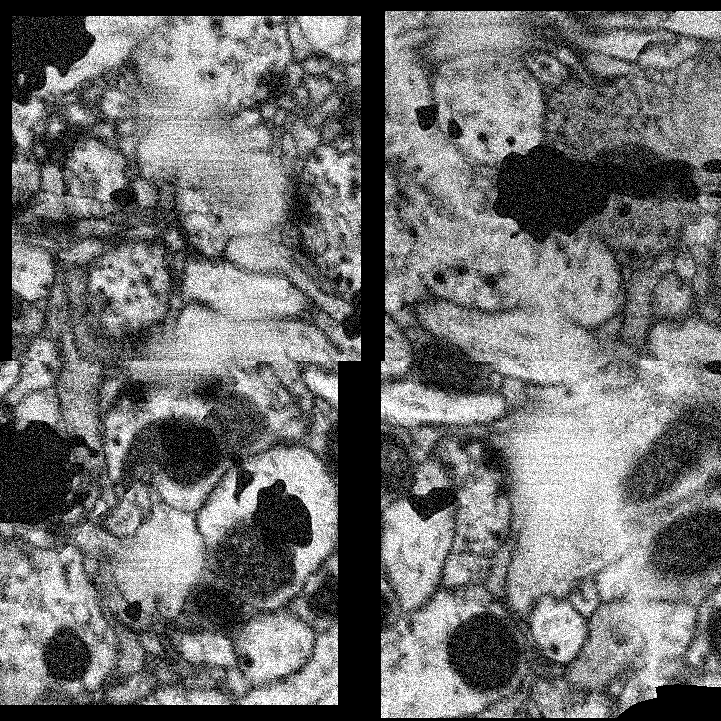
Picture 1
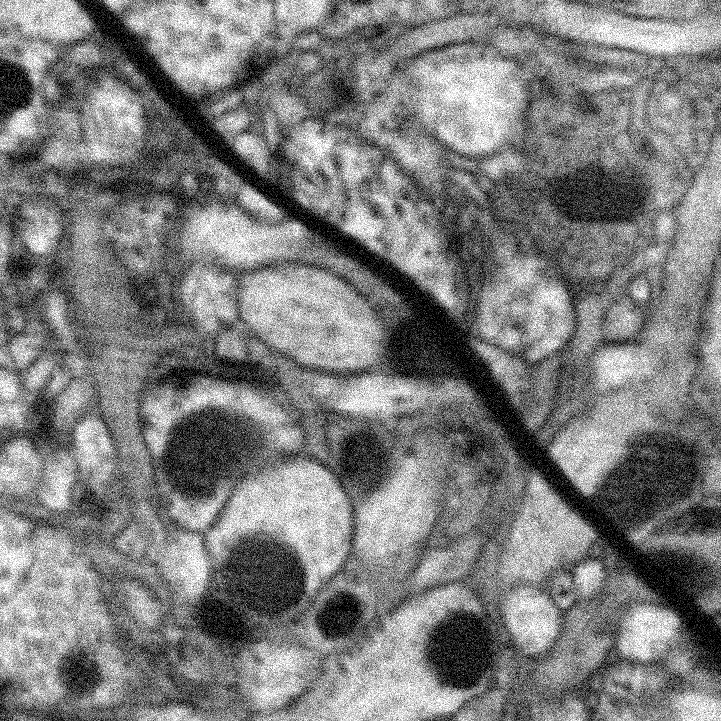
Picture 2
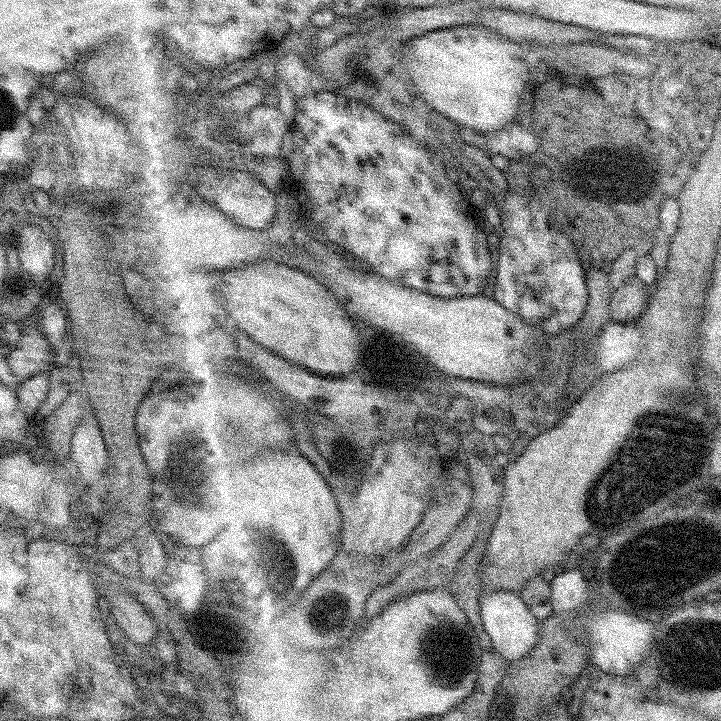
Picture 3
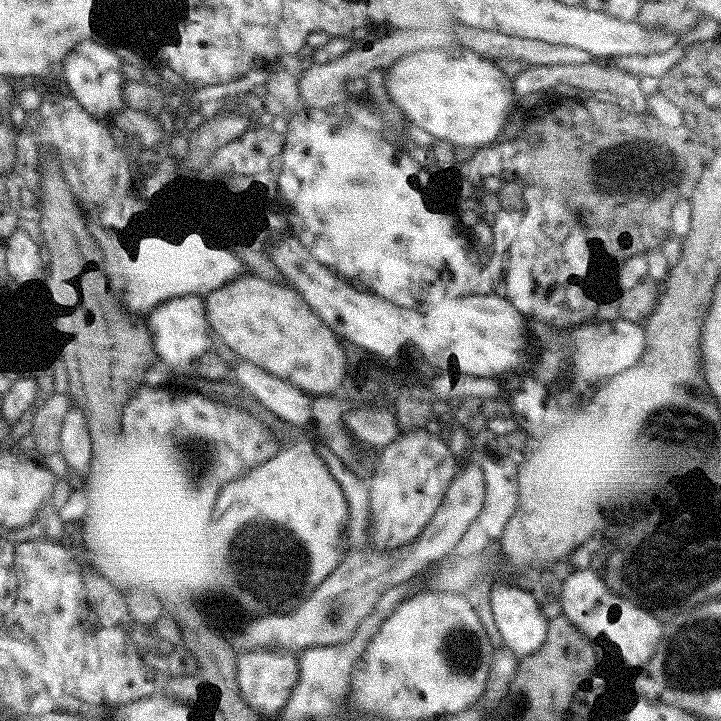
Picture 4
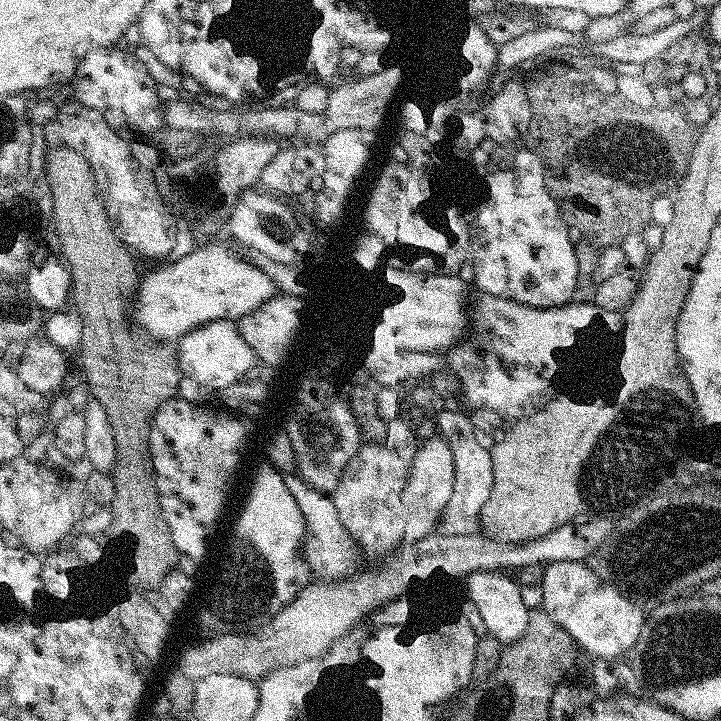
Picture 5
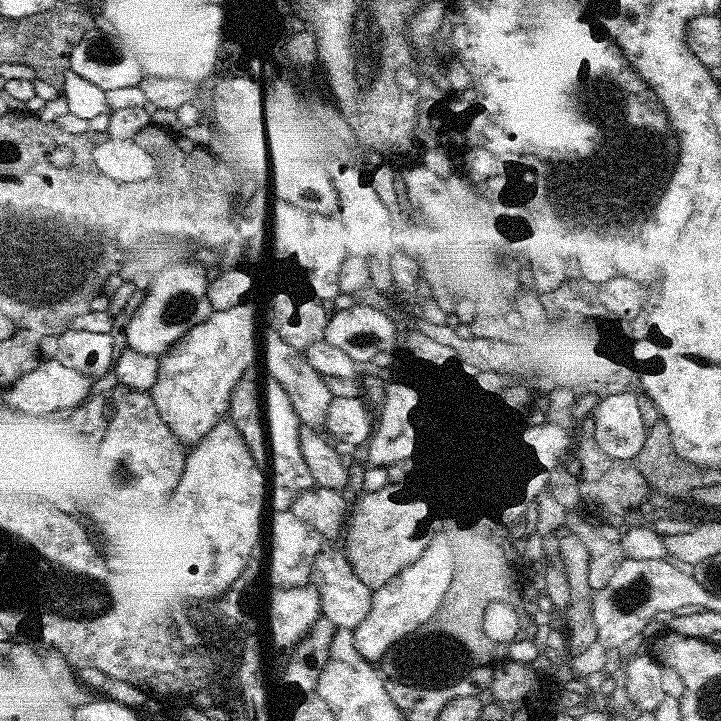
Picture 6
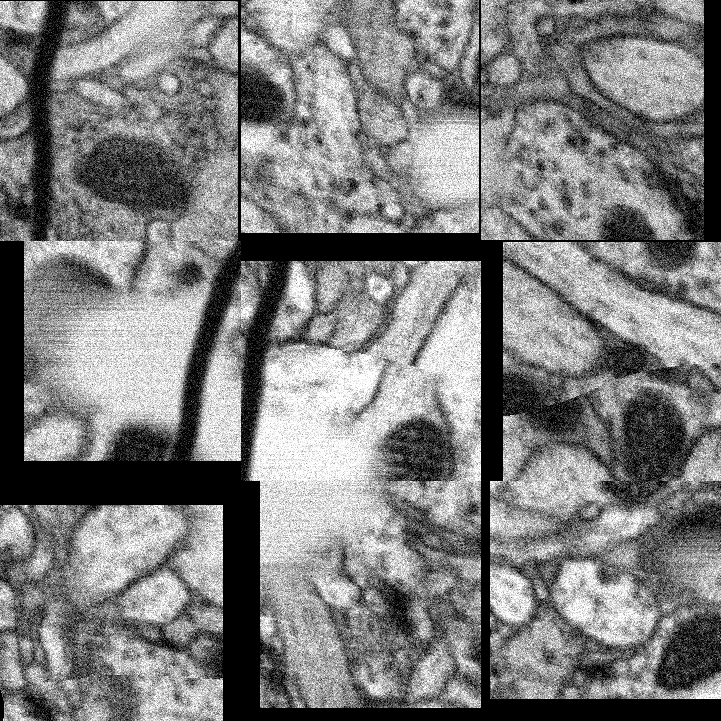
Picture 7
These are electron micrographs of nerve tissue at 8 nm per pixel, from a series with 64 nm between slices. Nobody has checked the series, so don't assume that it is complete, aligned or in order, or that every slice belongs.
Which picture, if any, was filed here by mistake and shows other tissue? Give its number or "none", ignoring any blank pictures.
6

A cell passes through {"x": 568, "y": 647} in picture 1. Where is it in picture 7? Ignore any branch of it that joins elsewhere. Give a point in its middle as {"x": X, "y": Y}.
{"x": 507, "y": 594}

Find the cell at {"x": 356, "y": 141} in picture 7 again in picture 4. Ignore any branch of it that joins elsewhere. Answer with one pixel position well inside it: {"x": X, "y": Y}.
{"x": 44, "y": 660}

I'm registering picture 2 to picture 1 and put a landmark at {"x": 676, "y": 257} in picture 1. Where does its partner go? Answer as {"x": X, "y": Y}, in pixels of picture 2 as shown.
{"x": 629, "y": 281}

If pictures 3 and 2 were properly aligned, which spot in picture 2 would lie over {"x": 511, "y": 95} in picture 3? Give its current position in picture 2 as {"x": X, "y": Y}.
{"x": 503, "y": 115}

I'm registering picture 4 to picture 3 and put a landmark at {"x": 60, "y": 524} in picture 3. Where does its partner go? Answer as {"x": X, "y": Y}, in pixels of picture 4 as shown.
{"x": 48, "y": 525}

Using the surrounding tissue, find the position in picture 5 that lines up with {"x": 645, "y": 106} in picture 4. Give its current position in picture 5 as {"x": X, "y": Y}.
{"x": 623, "y": 93}

